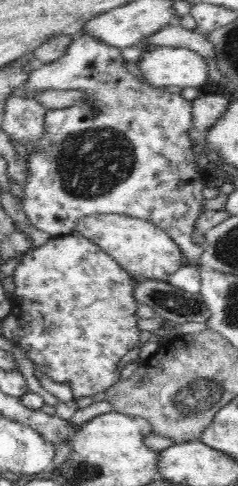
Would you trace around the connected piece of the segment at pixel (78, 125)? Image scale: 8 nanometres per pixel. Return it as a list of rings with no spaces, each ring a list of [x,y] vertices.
[[[80,35],[78,39],[73,39],[72,43],[65,49],[65,54],[60,56],[56,61],[48,63],[42,63],[38,69],[33,69],[28,74],[28,81],[26,81],[26,98],[34,98],[40,93],[50,89],[82,89],[86,91],[87,99],[82,105],[73,105],[73,107],[65,109],[48,110],[46,114],[46,138],[43,141],[44,149],[38,151],[38,153],[31,153],[28,155],[28,163],[26,163],[26,172],[28,179],[26,180],[24,189],[24,196],[21,198],[21,204],[23,205],[26,216],[30,220],[30,226],[38,230],[42,230],[51,237],[58,237],[68,235],[75,231],[76,225],[84,220],[86,217],[107,215],[107,213],[118,213],[119,215],[136,217],[144,219],[154,223],[157,227],[160,227],[163,231],[166,231],[171,239],[176,242],[178,248],[182,252],[183,263],[185,265],[198,265],[199,257],[204,253],[206,243],[204,245],[196,245],[192,241],[192,233],[196,229],[196,221],[198,217],[202,215],[202,212],[206,210],[202,206],[204,201],[204,195],[202,190],[209,179],[206,173],[202,171],[202,167],[198,165],[198,159],[201,159],[201,150],[203,149],[196,143],[193,135],[194,126],[192,121],[193,104],[192,101],[185,99],[182,94],[176,95],[176,93],[168,93],[157,89],[145,81],[141,77],[136,77],[130,73],[126,66],[128,63],[122,58],[120,52],[122,49],[114,48],[95,37],[89,35]]]

